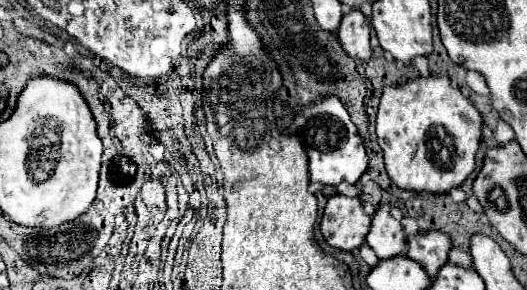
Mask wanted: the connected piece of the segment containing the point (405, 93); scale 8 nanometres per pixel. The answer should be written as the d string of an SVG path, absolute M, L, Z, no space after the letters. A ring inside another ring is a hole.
M447 75L417 77L405 85L385 87L377 111L377 137L379 147L385 153L385 169L391 181L407 191L447 193L451 187L459 187L475 169L475 153L481 141L481 115L469 99L451 85Z

